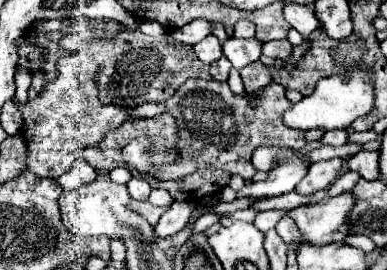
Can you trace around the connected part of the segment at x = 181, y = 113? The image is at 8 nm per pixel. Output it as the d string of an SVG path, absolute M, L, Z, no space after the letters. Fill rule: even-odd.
M190 78L166 102L150 102L150 104L132 108L134 118L152 118L162 112L170 112L178 122L180 156L169 163L163 163L160 167L150 166L148 138L132 140L126 146L126 150L122 150L122 154L124 154L124 160L130 166L134 166L138 172L152 174L154 178L162 181L177 180L192 174L194 170L204 170L204 168L220 168L220 170L228 170L230 174L240 174L242 178L252 178L256 174L252 166L252 152L258 146L292 146L298 150L306 146L304 132L292 130L282 122L282 114L290 106L292 104L284 96L284 86L276 82L252 94L246 92L242 96L236 96L226 82L220 84L214 80ZM254 98L258 98L256 106L252 106Z

